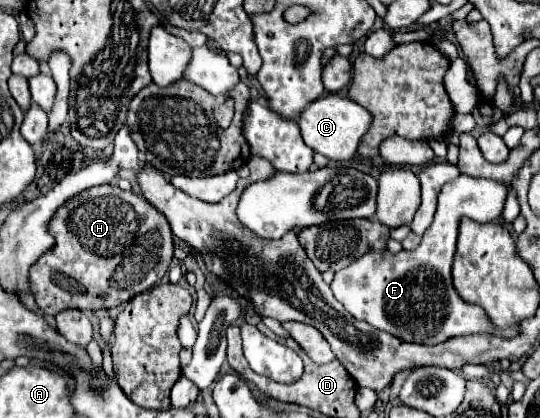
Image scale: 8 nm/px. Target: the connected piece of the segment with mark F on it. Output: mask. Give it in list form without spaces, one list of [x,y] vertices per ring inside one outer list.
[[[461,174],[457,180],[443,186],[435,220],[415,250],[401,250],[399,254],[383,250],[381,254],[371,252],[361,256],[345,270],[335,272],[335,278],[331,282],[335,298],[357,320],[365,320],[371,326],[407,342],[437,344],[453,336],[493,332],[493,326],[489,326],[485,312],[479,306],[471,306],[457,296],[453,290],[451,270],[461,216],[473,218],[475,222],[497,220],[503,212],[507,192],[509,186],[501,180]]]

